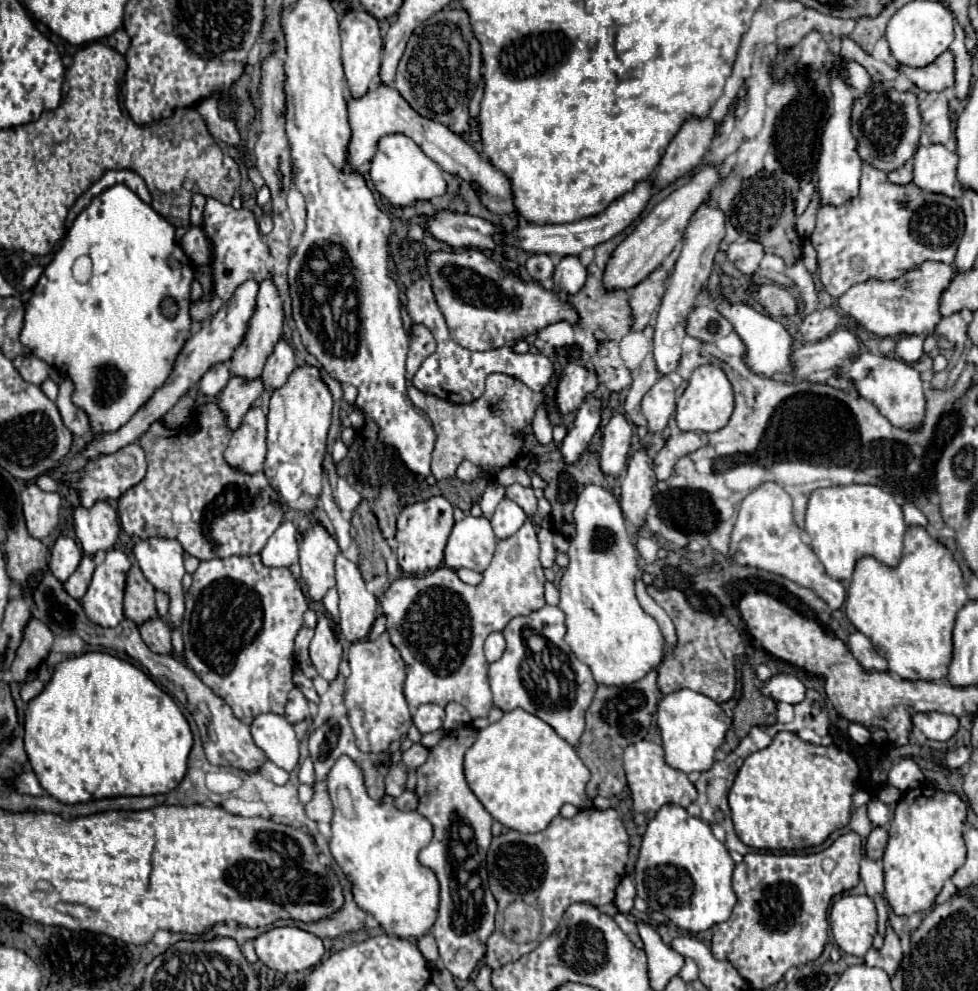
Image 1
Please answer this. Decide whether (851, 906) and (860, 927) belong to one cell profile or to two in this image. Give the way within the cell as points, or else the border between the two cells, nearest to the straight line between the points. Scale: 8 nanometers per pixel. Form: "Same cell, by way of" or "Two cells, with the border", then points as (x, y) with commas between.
Same cell, by way of (854, 918)

